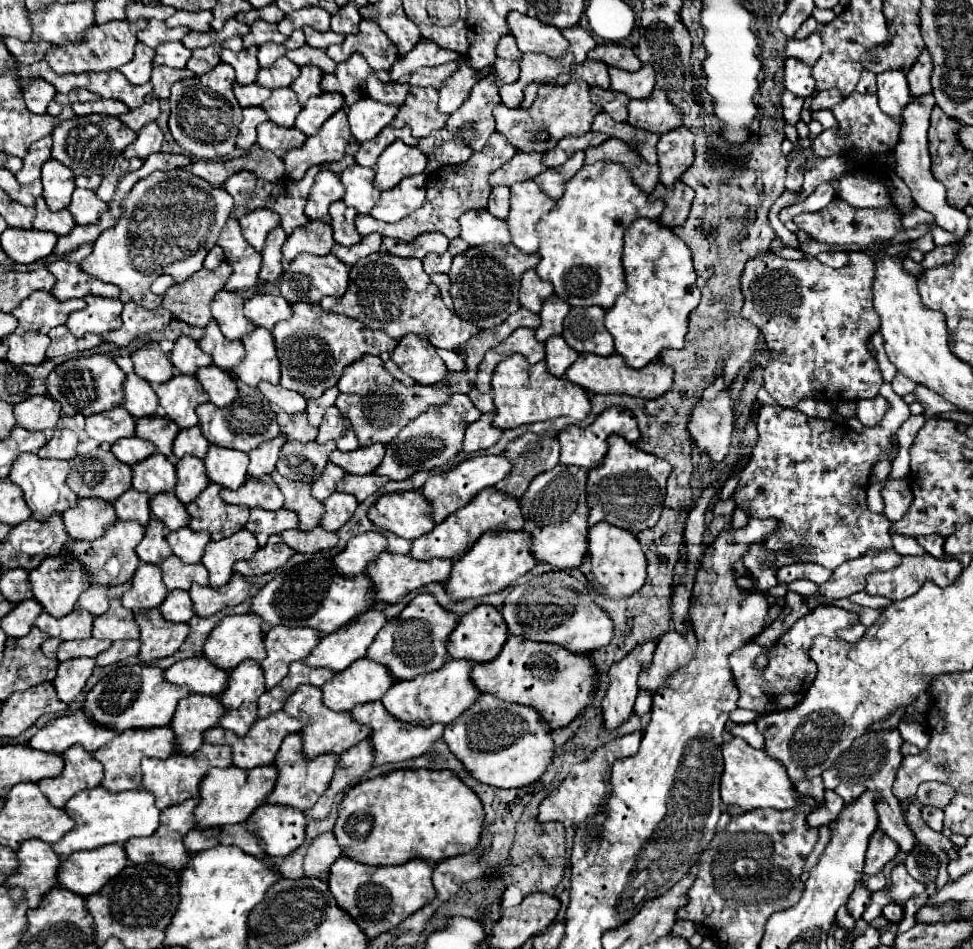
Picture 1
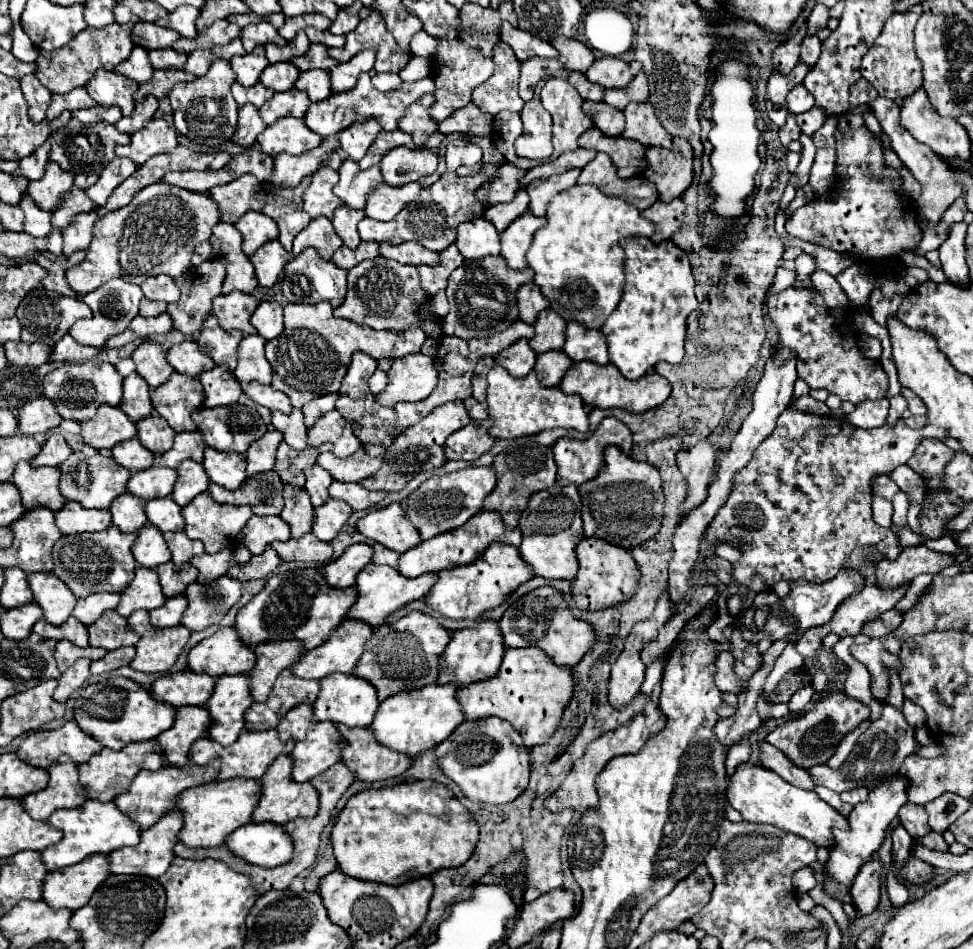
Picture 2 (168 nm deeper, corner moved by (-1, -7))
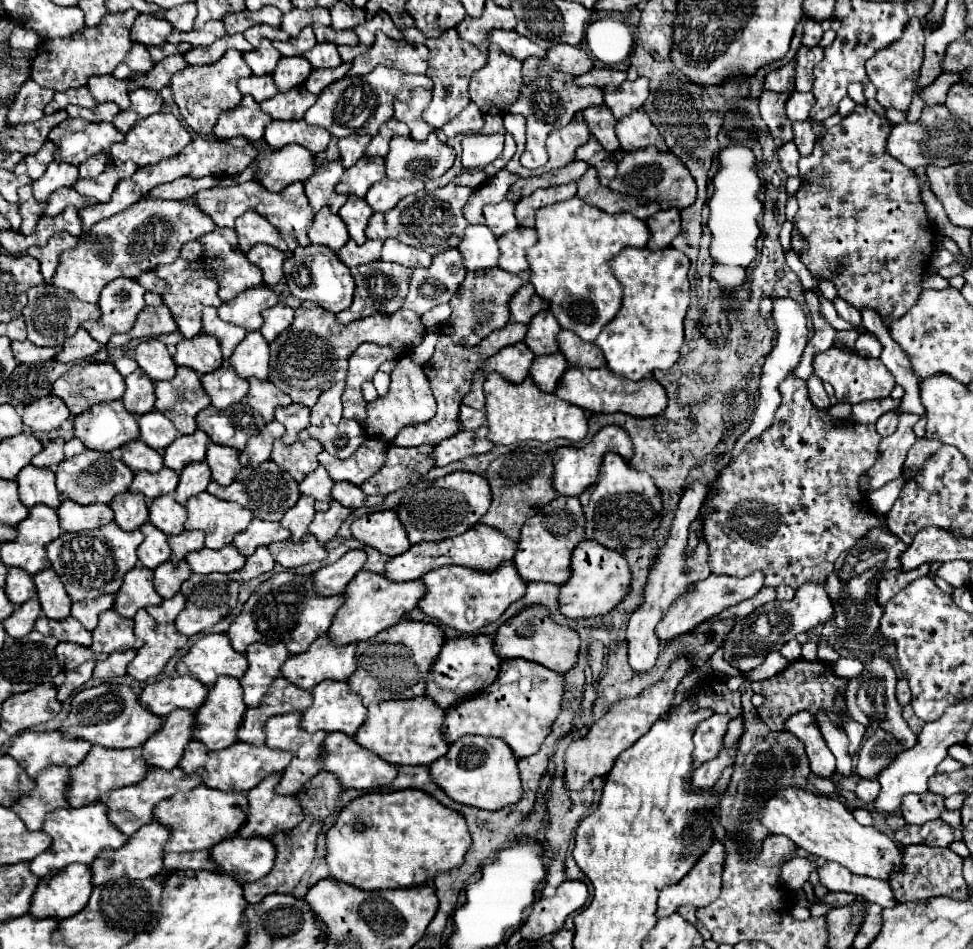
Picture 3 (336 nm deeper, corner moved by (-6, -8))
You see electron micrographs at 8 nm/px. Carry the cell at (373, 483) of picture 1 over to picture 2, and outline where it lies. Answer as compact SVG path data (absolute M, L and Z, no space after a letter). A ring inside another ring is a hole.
M334 480L330 486L330 496L348 502L352 510L366 510L382 502L386 492L370 492L362 484L348 484L348 482Z

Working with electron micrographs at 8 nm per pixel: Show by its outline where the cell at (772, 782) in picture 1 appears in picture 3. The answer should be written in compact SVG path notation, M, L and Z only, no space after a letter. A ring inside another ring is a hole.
M797 787L781 789L777 795L767 799L761 823L769 829L769 833L785 835L807 853L823 857L827 861L835 861L855 875L889 879L893 871L903 869L901 849L885 833L877 831L875 827L859 825L847 811L845 803L825 795L809 793Z

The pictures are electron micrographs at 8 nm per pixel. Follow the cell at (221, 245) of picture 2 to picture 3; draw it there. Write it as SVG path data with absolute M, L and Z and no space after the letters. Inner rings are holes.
M213 229L203 235L203 261L217 275L221 301L231 301L237 293L263 283L261 269L247 261L239 249L235 229Z

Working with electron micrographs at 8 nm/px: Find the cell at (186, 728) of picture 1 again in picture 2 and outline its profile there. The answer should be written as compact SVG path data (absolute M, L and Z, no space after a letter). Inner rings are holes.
M204 706L176 708L176 722L170 730L158 736L168 766L186 766L190 762L188 750L192 742L206 736L212 716Z

